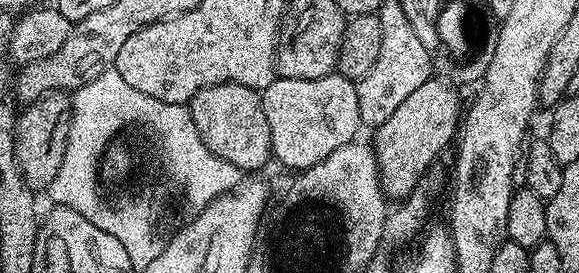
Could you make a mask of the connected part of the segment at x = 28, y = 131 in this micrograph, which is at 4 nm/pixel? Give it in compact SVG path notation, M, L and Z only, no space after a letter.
M67 92L47 93L27 106L28 109L16 118L16 158L18 167L33 191L47 190L54 175L62 167L62 157L66 155L66 143L70 135L72 99Z

